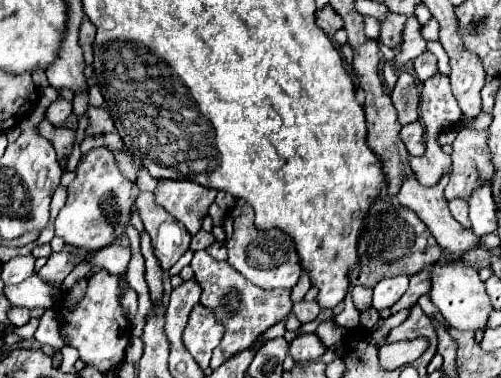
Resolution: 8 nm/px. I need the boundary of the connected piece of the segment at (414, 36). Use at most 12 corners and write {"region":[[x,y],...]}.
{"region":[[408,16],[404,26],[398,68],[426,50],[416,16]]}

